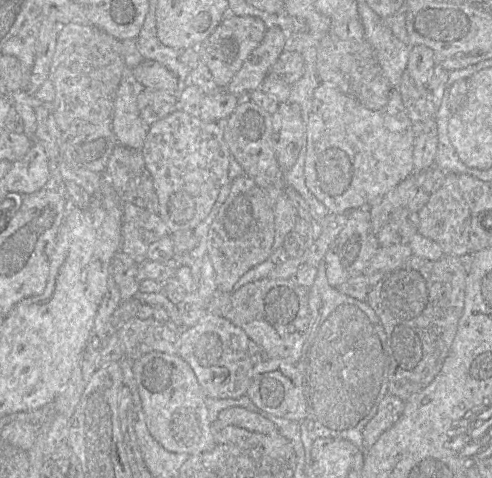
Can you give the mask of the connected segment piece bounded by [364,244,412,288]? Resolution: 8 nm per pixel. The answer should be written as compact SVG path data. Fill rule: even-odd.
M408 244L380 247L364 272L370 287L377 285L387 272L397 267L411 254Z

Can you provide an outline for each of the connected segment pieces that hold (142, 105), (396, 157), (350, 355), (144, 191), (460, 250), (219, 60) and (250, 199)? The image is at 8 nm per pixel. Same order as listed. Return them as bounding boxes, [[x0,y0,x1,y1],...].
[[137,89,178,126],[305,83,414,213],[296,260,388,462],[102,145,158,214],[417,173,471,256],[198,15,267,89],[207,174,275,293]]

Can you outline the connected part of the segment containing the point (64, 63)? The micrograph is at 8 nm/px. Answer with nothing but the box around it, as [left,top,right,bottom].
[48,23,126,133]

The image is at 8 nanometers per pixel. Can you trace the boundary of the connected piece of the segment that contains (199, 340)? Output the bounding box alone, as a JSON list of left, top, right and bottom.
[178,313,255,399]

